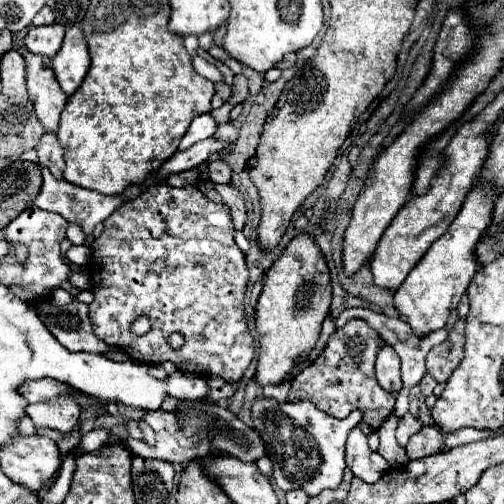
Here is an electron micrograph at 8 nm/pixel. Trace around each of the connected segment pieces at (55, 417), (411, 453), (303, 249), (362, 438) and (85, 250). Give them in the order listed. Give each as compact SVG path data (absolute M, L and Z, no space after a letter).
M60 396L56 400L30 404L26 408L26 414L32 418L36 428L54 428L62 434L74 428L80 418L80 412L82 408L72 396Z
M424 426L422 432L412 436L410 442L406 444L406 456L410 460L418 460L418 458L438 454L438 452L442 452L442 448L444 448L442 434L434 426Z
M298 234L284 248L280 258L268 268L264 288L256 304L256 330L260 342L260 356L256 366L256 380L260 386L280 384L290 370L310 354L320 328L330 312L332 286L326 258L312 234Z
M354 428L354 432L348 434L346 465L356 477L370 484L380 480L390 470L388 462L382 456L378 460L378 456L368 448L368 436L360 428Z
M86 244L82 246L72 246L68 252L66 252L66 258L70 264L76 264L76 266L86 266L88 260L90 260L90 248Z

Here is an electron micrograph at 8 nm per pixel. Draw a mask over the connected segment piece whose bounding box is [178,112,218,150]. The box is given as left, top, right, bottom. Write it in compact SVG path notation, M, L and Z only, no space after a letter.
M210 112L196 116L196 118L192 120L192 124L190 124L188 132L186 132L186 134L184 134L184 138L180 140L180 146L178 146L178 148L180 148L180 150L186 150L186 148L190 148L190 146L192 146L192 144L196 144L196 142L200 142L200 140L206 140L206 138L214 136L216 128L218 128L218 122L212 118L212 114L210 114Z

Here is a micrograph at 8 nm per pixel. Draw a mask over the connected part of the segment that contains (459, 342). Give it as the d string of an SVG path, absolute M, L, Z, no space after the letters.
M458 318L448 332L448 338L434 346L426 358L428 372L436 378L436 382L446 382L454 368L460 366L464 358L464 342L466 342L466 320Z

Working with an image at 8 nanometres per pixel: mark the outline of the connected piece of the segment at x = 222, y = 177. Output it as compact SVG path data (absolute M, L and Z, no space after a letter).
M216 160L216 162L210 162L210 178L214 184L228 184L230 178L232 178L232 168L230 164L226 164L224 160Z

